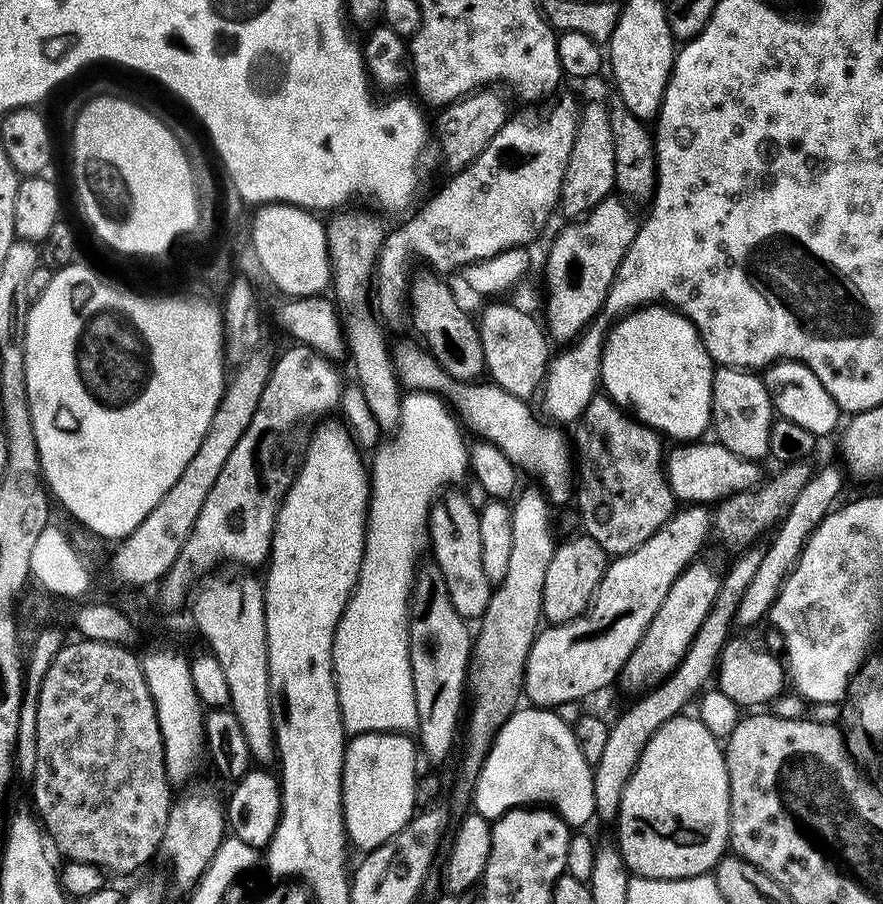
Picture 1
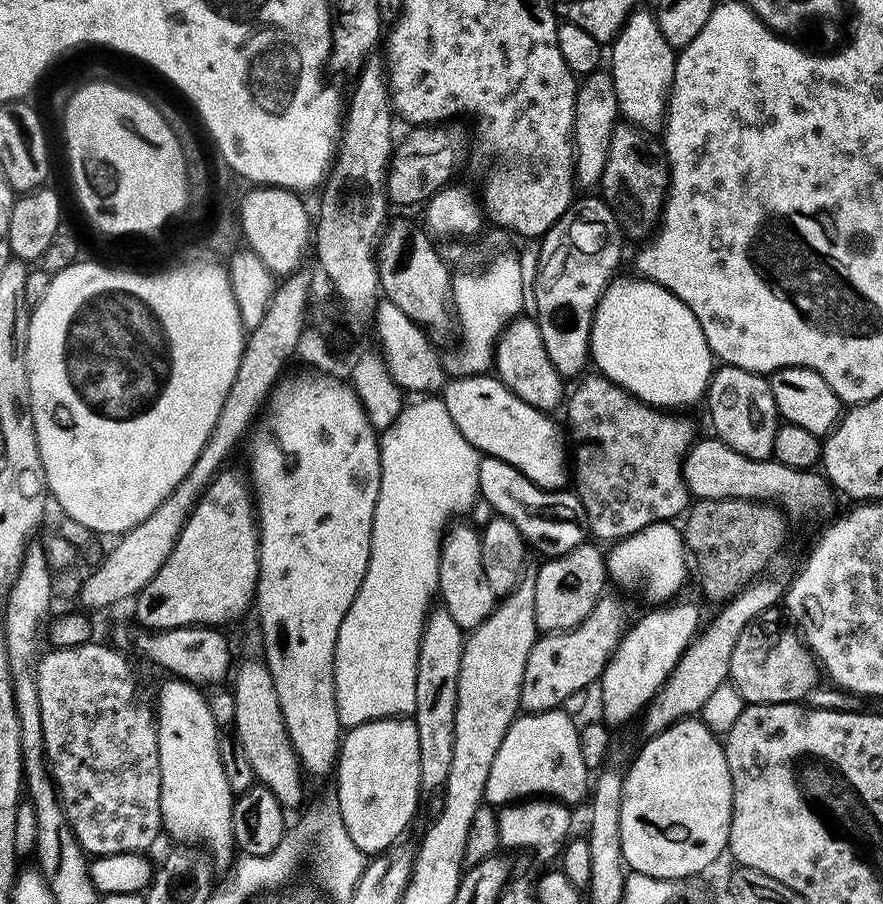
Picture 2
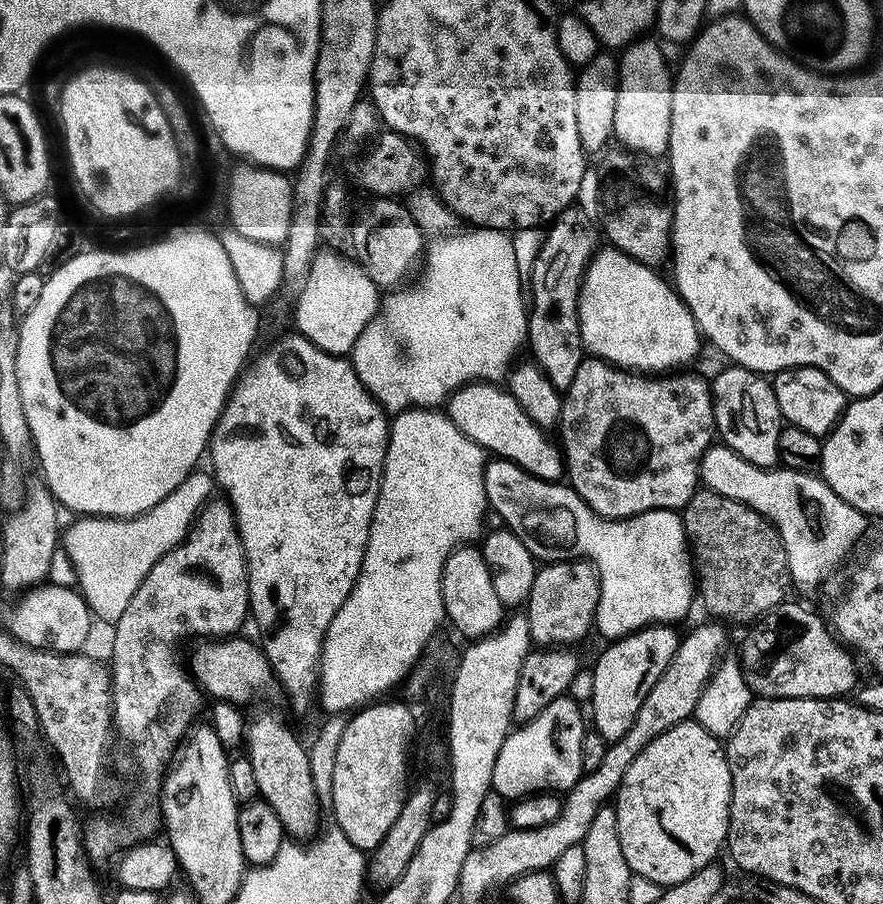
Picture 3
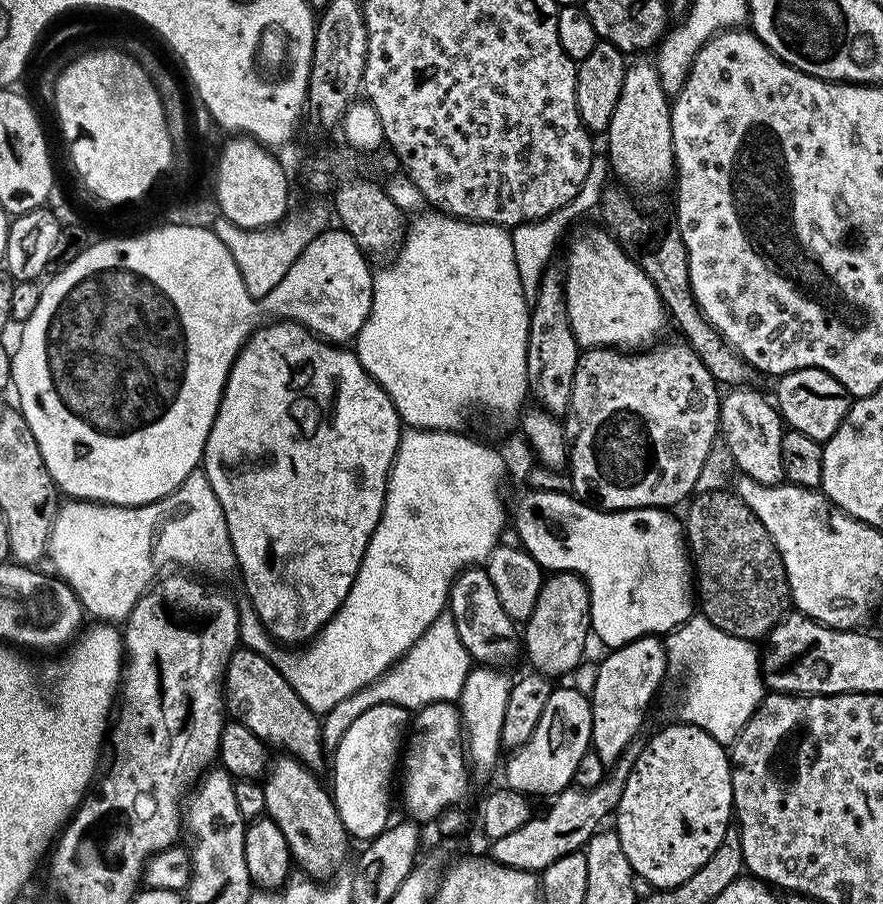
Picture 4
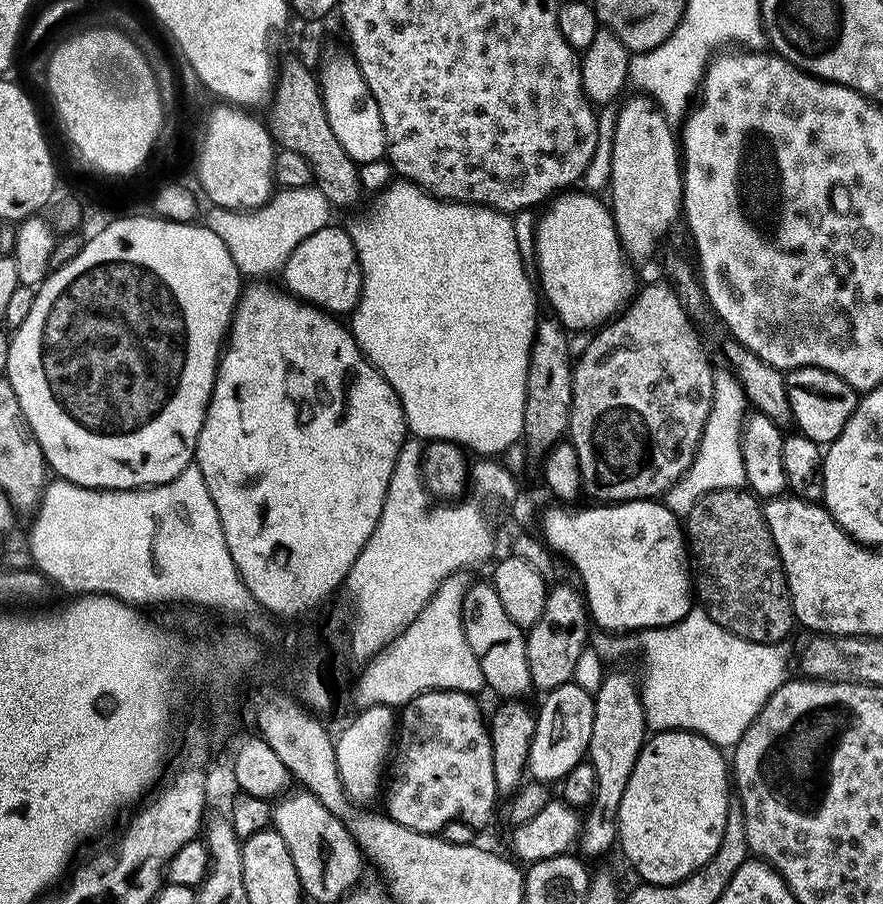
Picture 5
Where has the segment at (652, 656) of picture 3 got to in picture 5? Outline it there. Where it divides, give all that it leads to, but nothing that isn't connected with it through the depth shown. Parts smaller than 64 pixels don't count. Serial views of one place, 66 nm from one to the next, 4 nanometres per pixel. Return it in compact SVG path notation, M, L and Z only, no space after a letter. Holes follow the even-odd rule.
M628 672L610 673L601 682L600 689L595 689L594 692L594 726L590 730L586 756L594 766L596 793L591 807L583 817L578 841L578 848L585 852L585 857L600 856L617 847L616 815L620 809L622 794L626 794L626 782L630 782L630 774L645 739L646 721L637 677L632 677Z

